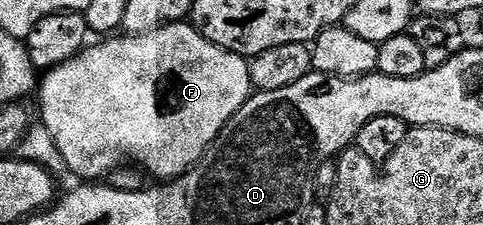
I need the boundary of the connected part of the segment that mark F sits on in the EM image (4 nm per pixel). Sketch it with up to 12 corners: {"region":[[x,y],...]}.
{"region":[[189,21],[110,36],[36,90],[67,171],[178,178],[250,99]]}

